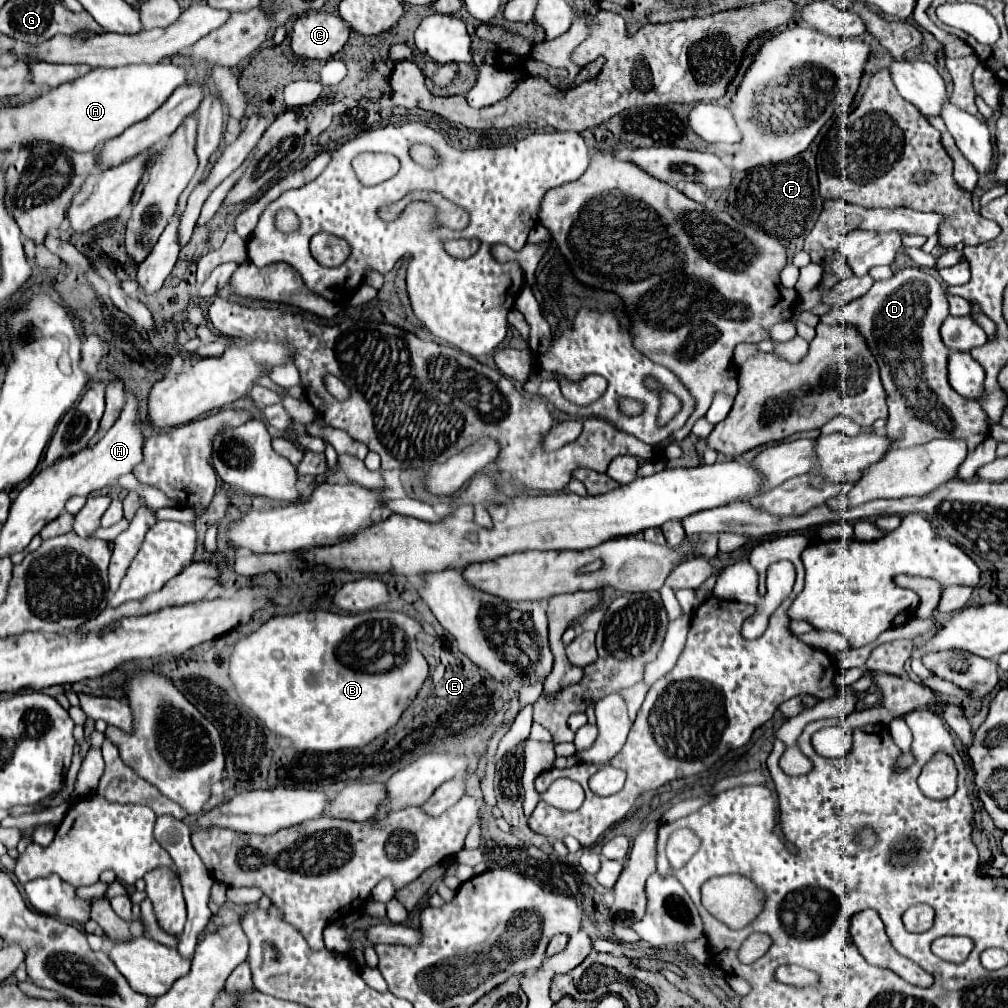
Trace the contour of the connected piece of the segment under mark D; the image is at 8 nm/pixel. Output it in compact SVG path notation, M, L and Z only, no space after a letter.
M902 269L894 273L890 279L876 281L872 289L860 297L856 303L848 303L842 311L832 311L822 317L826 323L842 323L842 325L856 325L864 339L868 341L872 355L880 365L882 385L888 397L888 423L886 433L892 437L892 447L912 447L922 445L938 437L960 437L974 449L984 435L990 434L990 425L986 413L975 400L960 397L948 383L946 377L946 361L948 361L948 347L942 343L940 325L948 317L948 301L946 291L942 285L936 283L934 275L920 269Z

